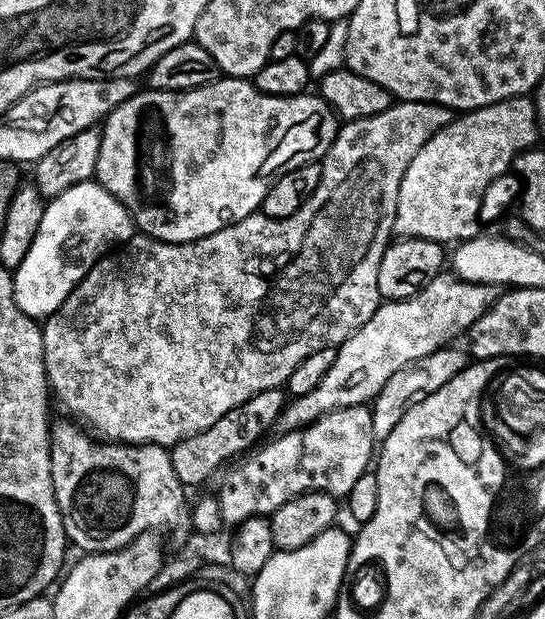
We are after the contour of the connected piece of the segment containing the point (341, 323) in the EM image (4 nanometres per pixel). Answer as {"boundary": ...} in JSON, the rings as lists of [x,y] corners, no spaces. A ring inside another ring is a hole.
{"boundary":[[[395,101],[384,112],[380,112],[376,116],[368,116],[361,118],[355,122],[346,122],[339,129],[338,134],[334,138],[333,144],[328,148],[326,155],[320,159],[322,163],[322,175],[320,176],[320,184],[316,184],[316,188],[312,192],[312,196],[305,204],[301,206],[297,212],[287,218],[270,218],[261,212],[255,212],[247,216],[244,220],[234,223],[232,226],[220,228],[220,232],[212,232],[208,236],[204,236],[195,242],[158,242],[154,238],[145,236],[135,236],[129,242],[121,243],[117,248],[111,249],[109,252],[99,258],[98,263],[90,269],[78,282],[73,292],[64,300],[64,304],[60,304],[60,308],[55,314],[50,315],[41,323],[42,327],[42,347],[44,348],[44,364],[46,365],[46,381],[49,389],[58,398],[62,398],[62,402],[70,410],[75,410],[78,414],[83,414],[96,429],[99,430],[103,439],[109,440],[115,444],[153,444],[155,446],[172,447],[176,445],[181,438],[192,436],[196,432],[204,432],[208,428],[212,428],[212,424],[216,424],[216,420],[220,420],[220,416],[224,416],[228,412],[232,412],[232,408],[236,408],[240,404],[244,404],[252,396],[256,396],[265,390],[279,389],[287,380],[288,376],[292,376],[292,372],[296,368],[296,364],[300,364],[300,360],[304,360],[304,356],[312,356],[312,352],[320,352],[329,346],[337,347],[346,339],[353,336],[357,330],[364,324],[368,324],[368,320],[372,320],[372,316],[376,313],[380,305],[380,295],[378,293],[378,273],[380,272],[380,260],[382,258],[370,258],[370,256],[360,256],[342,276],[340,282],[330,282],[330,292],[326,292],[324,300],[330,306],[328,308],[328,318],[322,316],[314,322],[314,328],[300,326],[296,332],[290,334],[290,338],[284,342],[286,348],[282,350],[264,350],[260,348],[262,338],[252,330],[252,324],[256,326],[256,330],[268,330],[270,326],[274,326],[272,322],[272,314],[270,314],[270,300],[272,294],[278,286],[278,282],[282,280],[282,252],[290,252],[292,250],[292,264],[300,258],[302,254],[302,246],[304,246],[304,230],[310,224],[314,212],[324,204],[324,200],[330,196],[330,190],[346,176],[352,174],[350,168],[356,162],[368,162],[368,160],[360,160],[362,156],[368,156],[372,152],[372,156],[380,156],[386,158],[388,174],[396,176],[396,182],[400,182],[404,176],[404,172],[408,172],[408,164],[412,164],[412,159],[416,157],[416,152],[420,152],[420,148],[424,144],[428,144],[428,140],[432,140],[432,136],[436,136],[436,132],[440,132],[440,128],[444,128],[448,123],[454,121],[456,117],[455,111],[449,110],[446,106],[441,106],[435,102],[403,102]]]}

